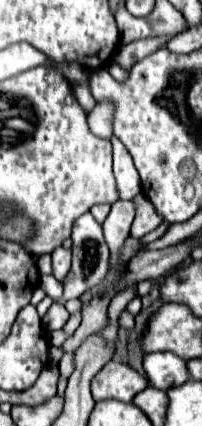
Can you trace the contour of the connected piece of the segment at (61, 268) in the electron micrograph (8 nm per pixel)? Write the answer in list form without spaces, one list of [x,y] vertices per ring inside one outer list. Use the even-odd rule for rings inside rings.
[[[59,246],[59,248],[55,248],[55,250],[51,252],[51,256],[53,256],[53,276],[55,276],[57,280],[63,280],[63,278],[67,276],[67,272],[69,272],[71,250],[65,250],[63,246]]]

